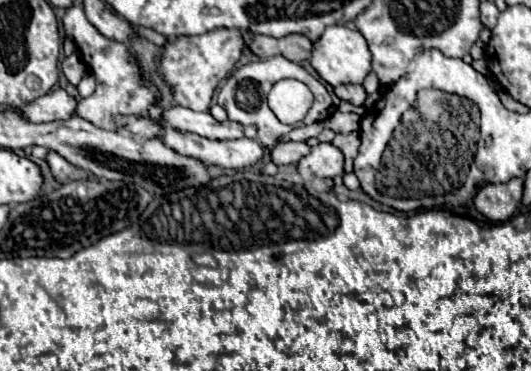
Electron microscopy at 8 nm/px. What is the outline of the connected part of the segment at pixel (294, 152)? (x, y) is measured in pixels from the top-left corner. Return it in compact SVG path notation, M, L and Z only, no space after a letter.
M287 141L287 143L279 143L271 149L271 161L275 165L289 165L289 163L297 163L301 157L305 157L309 153L309 145L307 143L295 143L295 141Z

